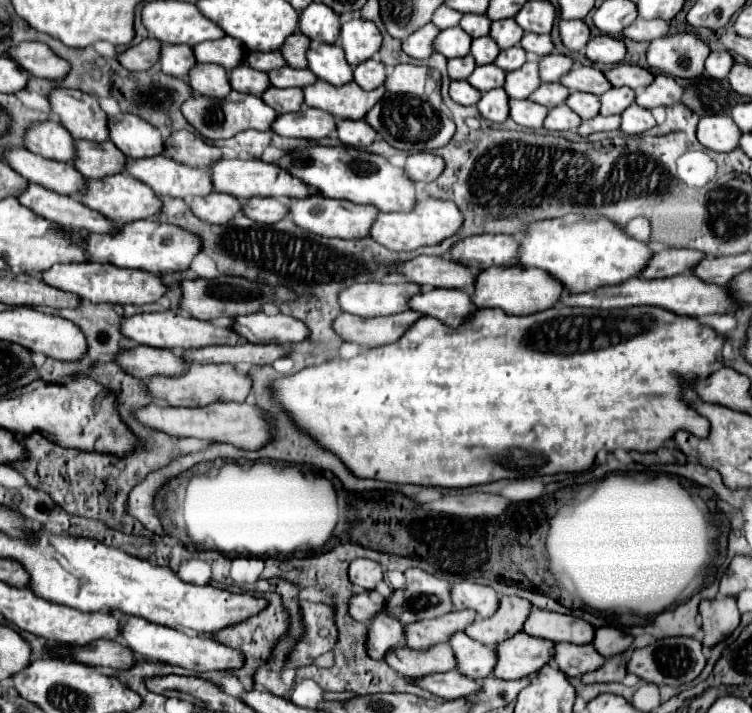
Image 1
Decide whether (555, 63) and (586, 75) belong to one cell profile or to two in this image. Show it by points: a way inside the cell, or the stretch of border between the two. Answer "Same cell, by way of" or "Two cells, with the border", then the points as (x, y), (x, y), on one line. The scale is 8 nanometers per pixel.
Two cells, with the border (560, 83), (560, 80), (566, 74), (568, 74), (568, 72), (571, 72), (572, 68), (576, 65)

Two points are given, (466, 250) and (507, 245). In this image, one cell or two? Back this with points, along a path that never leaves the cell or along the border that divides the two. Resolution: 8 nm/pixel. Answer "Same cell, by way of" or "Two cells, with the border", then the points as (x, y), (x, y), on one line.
Same cell, by way of (488, 244)

